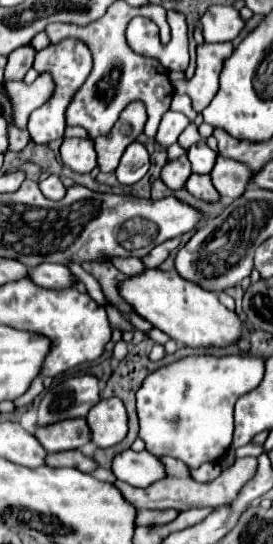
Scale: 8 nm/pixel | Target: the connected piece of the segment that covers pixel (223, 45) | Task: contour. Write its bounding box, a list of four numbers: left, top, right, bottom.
[187,42,233,112]

